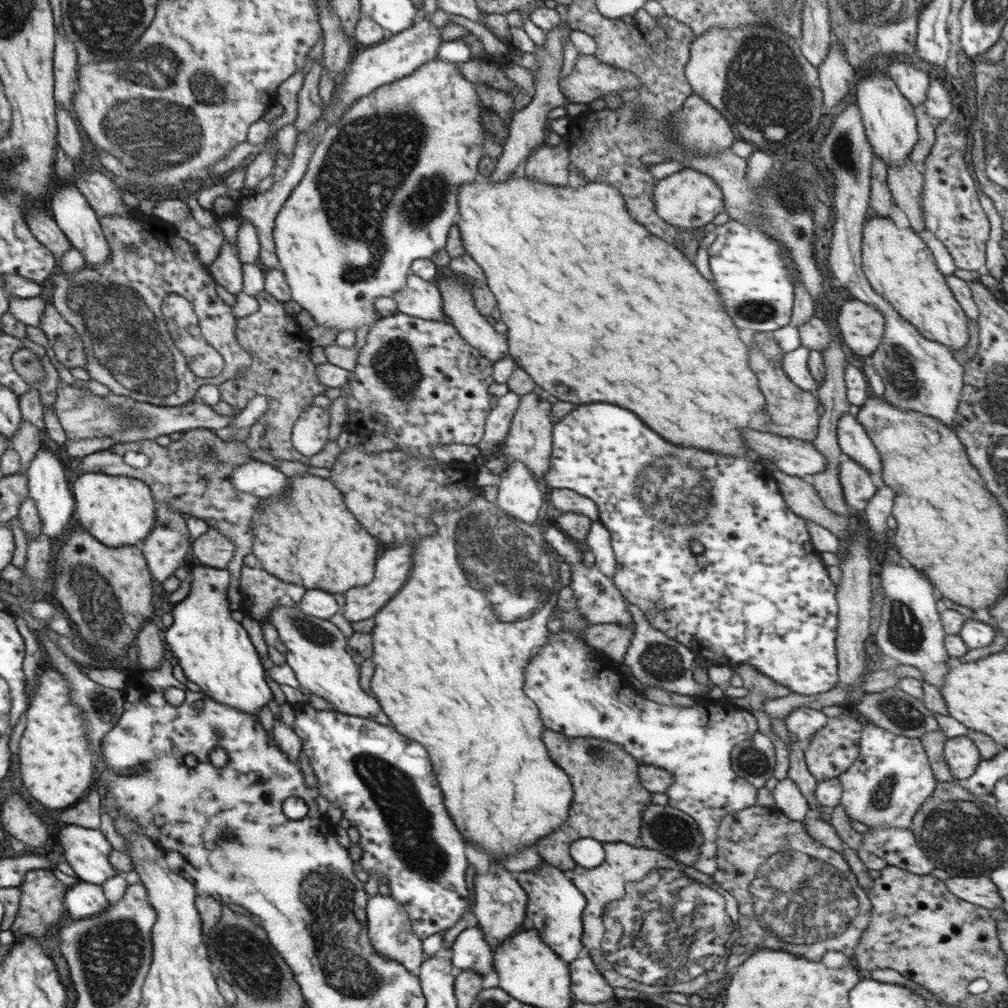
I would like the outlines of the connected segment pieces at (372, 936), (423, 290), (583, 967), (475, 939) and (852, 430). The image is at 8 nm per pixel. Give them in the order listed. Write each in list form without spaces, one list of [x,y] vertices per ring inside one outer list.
[[[376,894],[370,897],[366,906],[366,931],[372,949],[384,958],[390,958],[404,966],[411,974],[418,975],[423,964],[422,944],[411,930],[411,923],[406,910],[394,901],[390,895]]]
[[[416,274],[406,276],[406,288],[394,294],[393,299],[400,313],[426,320],[448,321],[438,287]]]
[[[585,952],[568,964],[574,998],[586,1004],[598,1004],[614,997],[614,989],[602,977]]]
[[[478,926],[460,932],[451,949],[454,952],[451,958],[454,967],[462,971],[476,972],[482,978],[492,974],[493,951],[484,941],[483,933]]]
[[[850,412],[840,418],[837,431],[837,442],[846,457],[872,474],[879,483],[881,480],[882,460],[868,434]]]

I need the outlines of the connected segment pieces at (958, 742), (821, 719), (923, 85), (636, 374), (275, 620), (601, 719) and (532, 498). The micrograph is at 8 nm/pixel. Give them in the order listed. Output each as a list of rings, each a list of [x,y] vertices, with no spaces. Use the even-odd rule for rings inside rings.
[[[966,735],[947,738],[944,757],[956,780],[961,782],[974,774],[982,759],[976,744]]]
[[[801,707],[786,716],[785,724],[789,734],[805,746],[820,728],[824,728],[828,719],[822,711]]]
[[[892,62],[888,72],[900,93],[912,103],[912,106],[923,106],[930,87],[930,76],[919,68],[905,62]]]
[[[514,174],[506,180],[506,182],[502,182],[502,184],[496,184],[496,182],[492,182],[490,180],[484,181],[482,183],[478,181],[468,182],[468,184],[462,184],[462,188],[458,190],[458,222],[456,224],[460,228],[461,240],[464,246],[465,252],[472,256],[472,258],[478,262],[482,268],[484,268],[484,272],[486,272],[486,278],[488,278],[488,286],[490,286],[490,290],[493,292],[494,298],[498,300],[496,302],[496,308],[500,310],[502,322],[507,326],[508,336],[508,352],[514,358],[515,364],[520,366],[524,372],[527,372],[534,382],[548,392],[552,394],[552,396],[556,396],[559,401],[562,402],[572,402],[572,404],[590,404],[590,402],[610,402],[610,404],[616,404],[616,406],[622,406],[622,408],[626,408],[626,410],[630,410],[630,412],[636,412],[638,414],[638,418],[642,418],[642,422],[646,424],[646,426],[650,426],[656,434],[660,434],[662,438],[666,438],[668,442],[674,442],[676,446],[694,446],[694,448],[702,448],[702,450],[706,450],[706,452],[714,452],[714,454],[720,454],[724,457],[737,457],[743,458],[747,455],[750,456],[752,454],[751,450],[748,450],[749,446],[746,446],[746,442],[742,440],[742,428],[752,428],[752,430],[762,430],[763,432],[768,432],[769,427],[771,426],[770,415],[766,413],[764,410],[764,406],[766,406],[766,401],[764,396],[762,396],[762,392],[758,390],[758,380],[756,380],[756,374],[750,370],[750,362],[748,362],[748,346],[744,344],[742,340],[740,340],[740,330],[734,326],[734,322],[732,322],[732,318],[726,314],[726,310],[724,310],[724,304],[722,304],[722,300],[720,300],[720,296],[718,296],[718,292],[714,290],[714,286],[712,286],[712,282],[708,281],[697,268],[694,268],[694,264],[690,264],[686,258],[684,258],[684,254],[682,254],[682,250],[676,248],[674,245],[670,244],[658,238],[658,236],[651,234],[642,224],[636,222],[635,217],[633,217],[628,208],[626,208],[625,200],[622,198],[622,194],[618,192],[618,188],[616,186],[612,186],[612,184],[608,182],[589,182],[584,186],[579,186],[575,183],[571,183],[566,186],[552,186],[550,184],[544,184],[544,182],[538,182],[538,180],[530,180],[530,178],[516,178]],[[596,384],[640,384],[640,386],[596,386]]]
[[[299,605],[276,606],[270,610],[265,621],[278,631],[278,636],[287,649],[285,657],[288,666],[294,671],[302,688],[324,698],[334,712],[374,720],[386,726],[391,724],[391,720],[381,710],[378,699],[360,687],[358,660],[348,646],[349,637],[344,635],[338,625],[329,619],[304,614]]]
[[[564,586],[557,601],[556,610],[551,615],[552,618],[561,619],[563,624],[557,633],[549,632],[546,644],[540,646],[538,654],[534,654],[528,660],[526,666],[526,684],[524,692],[528,698],[534,700],[534,704],[540,708],[540,716],[544,720],[546,728],[565,734],[567,737],[594,737],[608,742],[622,745],[636,761],[640,764],[650,764],[658,766],[670,773],[674,777],[672,786],[664,792],[668,795],[668,805],[681,810],[691,816],[704,837],[704,844],[700,848],[698,860],[692,864],[695,872],[713,875],[717,871],[716,834],[720,820],[726,814],[737,813],[750,806],[756,805],[757,788],[750,782],[739,778],[730,764],[730,754],[734,746],[739,742],[744,742],[754,736],[758,731],[756,718],[750,711],[744,711],[723,699],[711,701],[696,696],[698,704],[692,707],[663,706],[650,701],[642,693],[637,694],[632,690],[632,683],[626,678],[610,659],[600,657],[597,661],[594,654],[591,654],[591,647],[584,633],[590,624],[584,620],[584,616],[578,612],[578,600],[574,598],[574,590],[571,586]]]
[[[510,463],[500,479],[496,505],[522,522],[536,524],[542,506],[542,492],[532,473],[524,464]]]

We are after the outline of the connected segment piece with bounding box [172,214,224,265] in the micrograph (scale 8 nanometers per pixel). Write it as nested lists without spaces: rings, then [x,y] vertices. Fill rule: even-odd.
[[[215,214],[218,224],[209,228],[202,226],[192,215],[188,215],[181,222],[174,222],[175,230],[184,239],[195,244],[197,252],[200,253],[201,261],[212,265],[221,254],[221,246],[224,244],[224,232],[219,226],[221,216]]]

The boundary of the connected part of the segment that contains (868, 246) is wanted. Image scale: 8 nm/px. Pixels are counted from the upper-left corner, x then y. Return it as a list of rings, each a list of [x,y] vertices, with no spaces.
[[[873,213],[864,223],[861,242],[861,264],[872,290],[878,292],[902,318],[906,319],[910,324],[914,324],[920,334],[934,340],[934,342],[942,343],[952,353],[956,352],[956,350],[962,350],[970,340],[968,318],[960,303],[954,298],[952,289],[946,284],[945,275],[936,267],[932,251],[922,241],[921,235],[914,233],[911,228],[898,228],[892,219]]]

